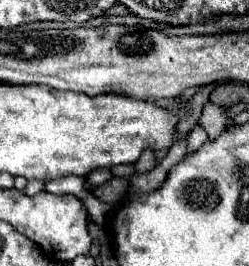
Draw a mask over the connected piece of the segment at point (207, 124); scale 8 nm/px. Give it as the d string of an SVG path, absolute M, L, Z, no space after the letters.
M208 102L204 106L204 112L202 112L202 118L200 118L200 126L206 128L208 132L208 138L214 138L220 134L220 130L228 124L228 118L226 118L226 108L220 108L220 106L214 106L212 102Z

